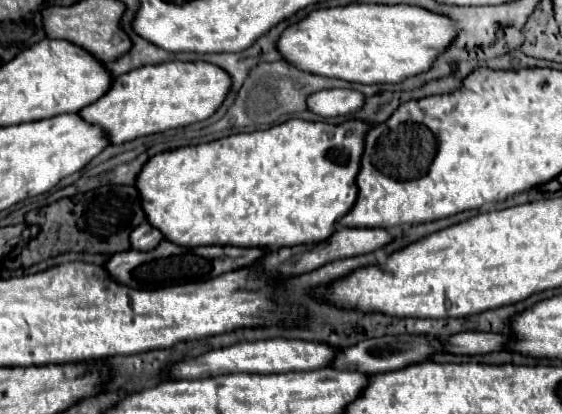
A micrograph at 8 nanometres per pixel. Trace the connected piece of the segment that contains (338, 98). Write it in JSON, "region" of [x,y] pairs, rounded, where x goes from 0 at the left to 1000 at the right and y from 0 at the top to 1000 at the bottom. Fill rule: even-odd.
{"region":[[[568,217],[546,237],[546,261],[571,285],[617,280],[646,256],[646,227],[632,217]]]}

